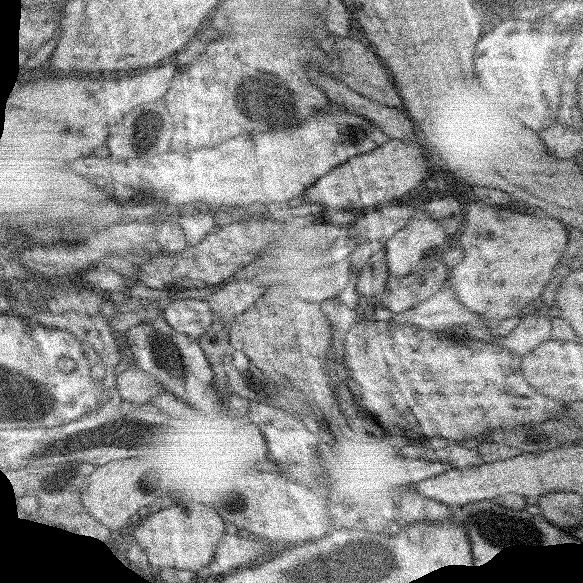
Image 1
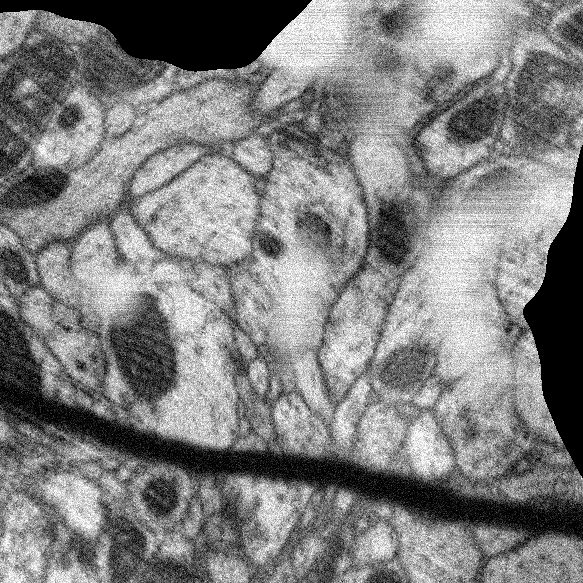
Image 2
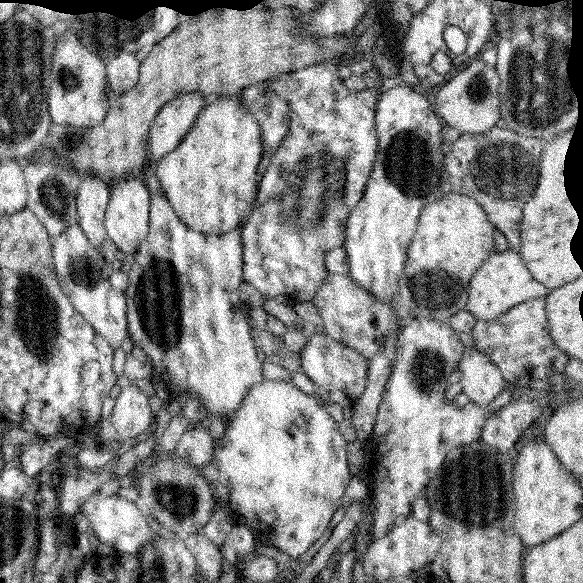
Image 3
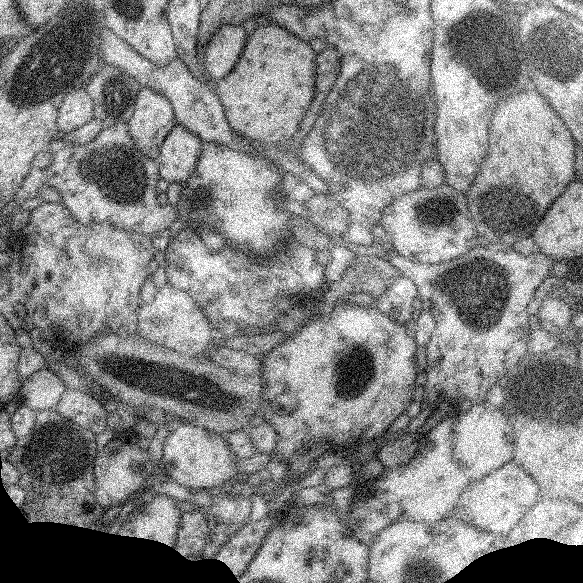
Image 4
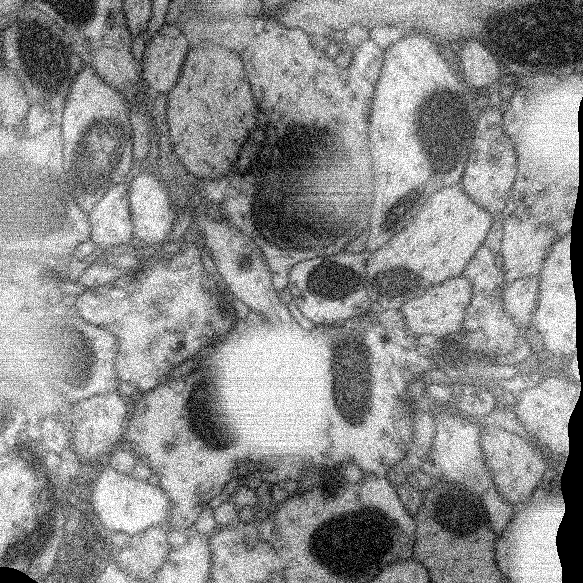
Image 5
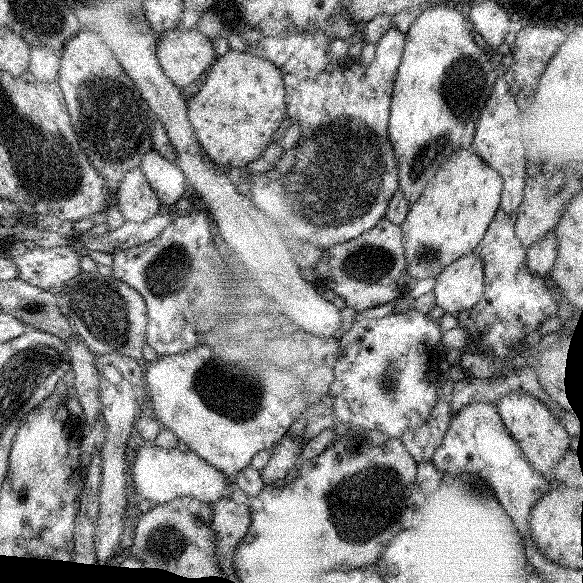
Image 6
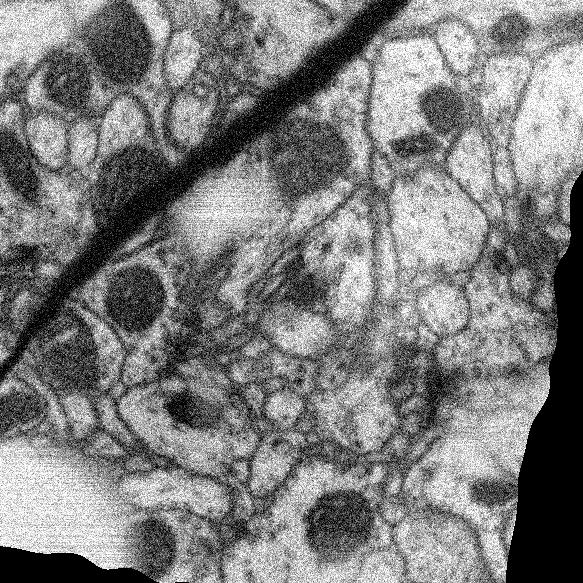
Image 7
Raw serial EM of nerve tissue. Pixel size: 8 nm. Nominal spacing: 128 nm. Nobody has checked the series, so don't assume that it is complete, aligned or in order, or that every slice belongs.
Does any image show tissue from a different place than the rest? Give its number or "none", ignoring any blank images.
1

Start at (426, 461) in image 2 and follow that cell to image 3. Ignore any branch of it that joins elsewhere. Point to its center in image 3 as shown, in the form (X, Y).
(483, 381)

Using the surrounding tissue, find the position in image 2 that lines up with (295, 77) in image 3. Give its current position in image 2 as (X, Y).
(271, 132)

